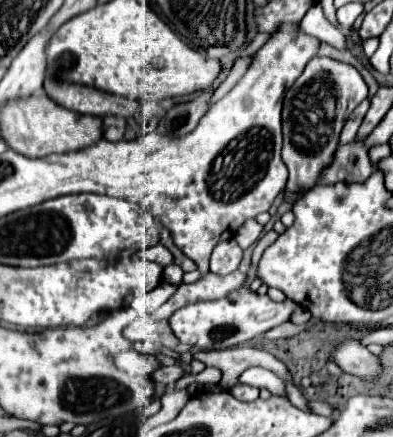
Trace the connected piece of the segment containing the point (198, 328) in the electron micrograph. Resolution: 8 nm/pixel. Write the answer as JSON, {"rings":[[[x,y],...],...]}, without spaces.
{"rings":[[[245,282],[241,288],[229,292],[225,298],[219,300],[203,300],[203,302],[193,302],[185,308],[179,308],[173,312],[169,318],[173,334],[179,338],[179,342],[189,344],[199,350],[221,350],[221,348],[233,348],[239,346],[275,326],[281,322],[289,320],[293,310],[299,304],[293,300],[283,300],[275,302],[267,294],[259,294],[251,290],[251,282]]]}

